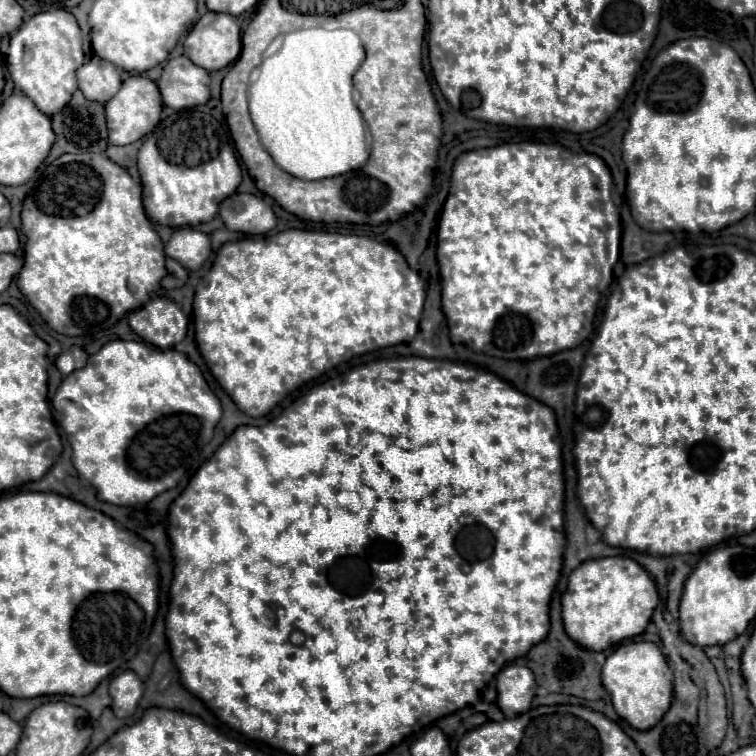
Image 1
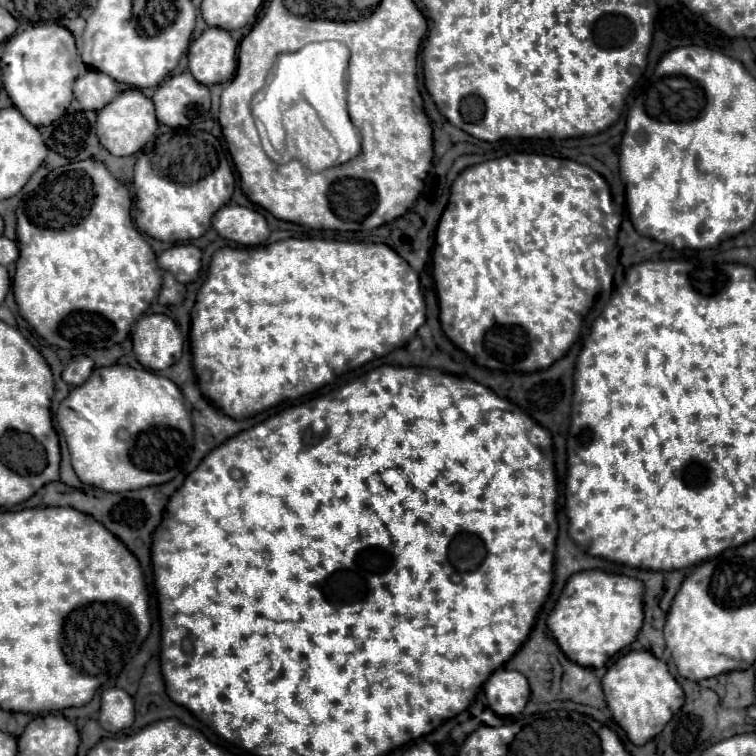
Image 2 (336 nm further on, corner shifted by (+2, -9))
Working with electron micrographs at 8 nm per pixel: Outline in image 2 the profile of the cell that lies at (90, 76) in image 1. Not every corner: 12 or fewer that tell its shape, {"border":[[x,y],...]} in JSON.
{"border":[[99,71],[75,81],[83,109],[101,111],[117,95],[117,81]]}

